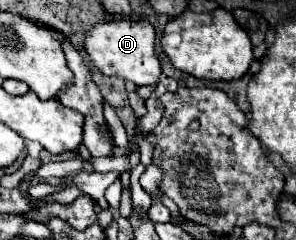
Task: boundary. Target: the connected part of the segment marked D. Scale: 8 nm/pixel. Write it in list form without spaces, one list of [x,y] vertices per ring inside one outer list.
[[[106,21],[94,27],[84,41],[84,49],[90,55],[96,69],[108,77],[116,75],[134,85],[156,85],[162,75],[162,63],[154,49],[154,27],[148,21]]]

